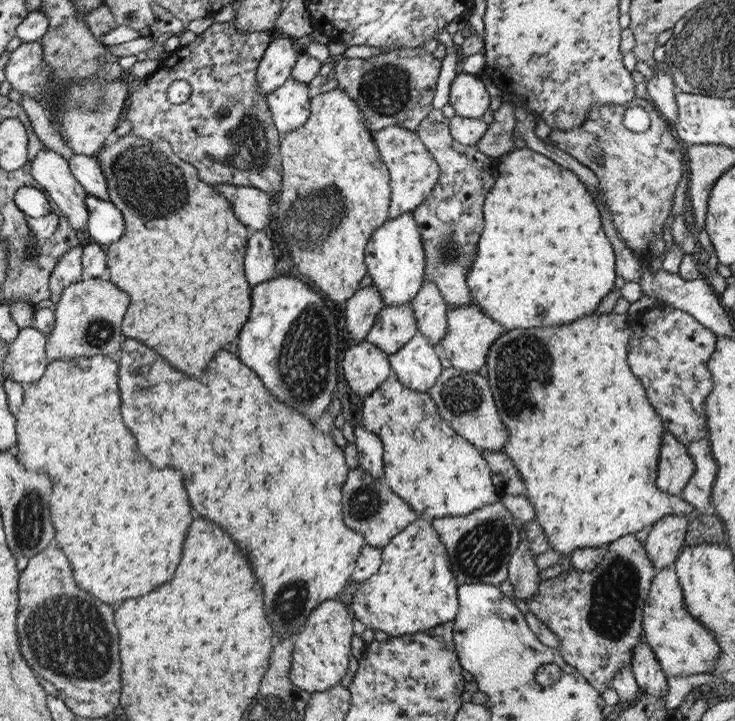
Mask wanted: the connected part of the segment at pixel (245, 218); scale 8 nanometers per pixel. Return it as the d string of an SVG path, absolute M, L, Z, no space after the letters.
M229 184L212 185L219 196L231 205L235 218L255 231L265 230L269 223L270 196L250 187Z

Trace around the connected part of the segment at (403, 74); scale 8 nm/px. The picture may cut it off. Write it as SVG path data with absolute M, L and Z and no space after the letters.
M405 47L385 51L367 59L343 58L337 61L331 70L330 78L337 82L336 88L343 90L357 106L357 111L365 118L369 133L381 130L386 126L401 126L405 130L414 131L415 127L432 110L433 92L440 70L440 60L434 58L423 47Z

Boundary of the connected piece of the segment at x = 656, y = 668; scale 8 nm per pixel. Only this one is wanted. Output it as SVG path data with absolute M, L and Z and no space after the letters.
M642 637L633 650L630 670L640 690L657 698L664 697L668 691L666 676L655 658L655 654L649 650L647 642Z

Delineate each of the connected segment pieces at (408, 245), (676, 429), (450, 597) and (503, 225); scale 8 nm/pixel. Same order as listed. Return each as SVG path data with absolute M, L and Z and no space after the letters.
M412 212L399 214L397 218L386 219L379 228L370 233L363 257L371 286L377 288L384 306L403 306L415 296L422 285L425 256L421 236Z
M662 303L633 316L628 315L627 324L631 332L626 345L627 366L631 370L631 375L641 384L647 402L659 414L664 430L671 433L685 446L689 441L708 439L707 416L703 410L703 401L712 388L707 361L713 353L717 338L707 328L696 322L692 316Z
M416 518L403 530L389 539L381 548L381 564L379 568L365 581L361 582L351 598L351 612L365 628L373 631L381 630L386 635L395 637L403 634L415 634L433 626L452 621L459 608L457 602L457 582L451 574L446 550L438 534L430 522Z
M520 147L505 153L500 157L498 162L498 174L492 188L485 196L485 202L482 206L483 215L483 232L479 236L477 242L477 256L473 260L473 266L467 270L465 282L469 289L469 296L481 312L493 322L499 324L504 331L516 330L519 328L539 328L539 326L561 326L567 322L573 322L575 318L579 319L591 315L595 310L600 309L600 302L603 296L607 296L613 288L613 280L615 280L614 268L614 250L612 244L609 244L607 236L601 230L601 218L599 212L595 208L595 204L591 202L591 196L587 194L587 190L583 188L583 184L579 182L577 176L571 171L559 166L551 161L548 157L534 152L529 148Z

